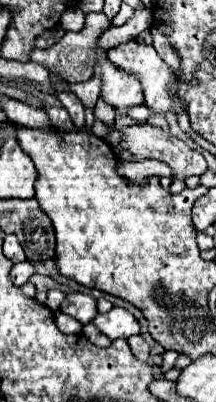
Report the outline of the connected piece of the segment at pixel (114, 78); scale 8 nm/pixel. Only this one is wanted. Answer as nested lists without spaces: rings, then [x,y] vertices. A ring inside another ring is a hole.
[[[96,50],[96,74],[102,74],[104,82],[102,82],[102,98],[116,108],[120,114],[126,114],[126,110],[134,104],[144,104],[144,94],[142,94],[142,86],[138,84],[138,80],[118,68],[112,66],[112,62],[108,62],[108,58]]]

